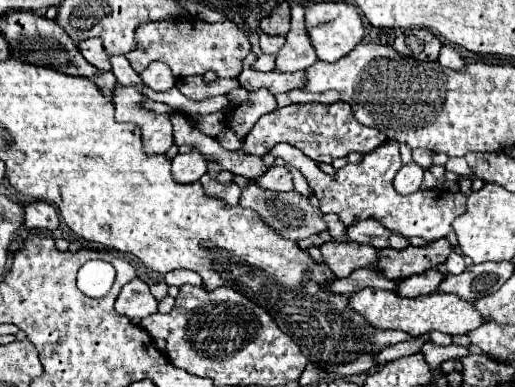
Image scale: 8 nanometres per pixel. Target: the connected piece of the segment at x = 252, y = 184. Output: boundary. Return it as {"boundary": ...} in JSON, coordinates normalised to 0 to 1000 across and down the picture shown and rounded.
{"boundary":[[[483,465],[483,481],[468,486],[464,527],[480,532],[480,537],[491,537],[503,558],[511,558],[511,568],[522,584],[530,584],[538,599],[546,599],[550,615],[557,615],[557,620],[588,620],[588,615],[600,615],[600,610],[619,605],[619,599],[631,594],[627,548],[573,491],[565,491],[565,496],[530,496],[530,491],[515,491],[515,486],[499,481],[495,465]]]}

